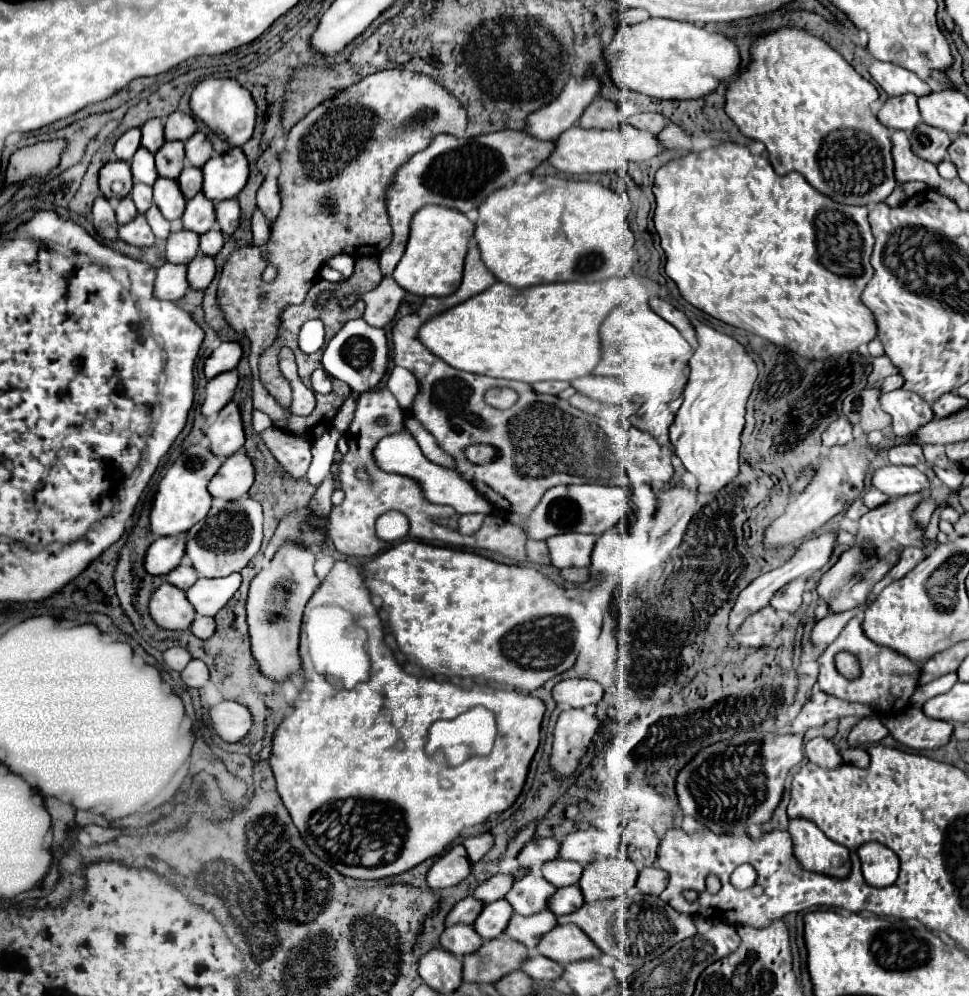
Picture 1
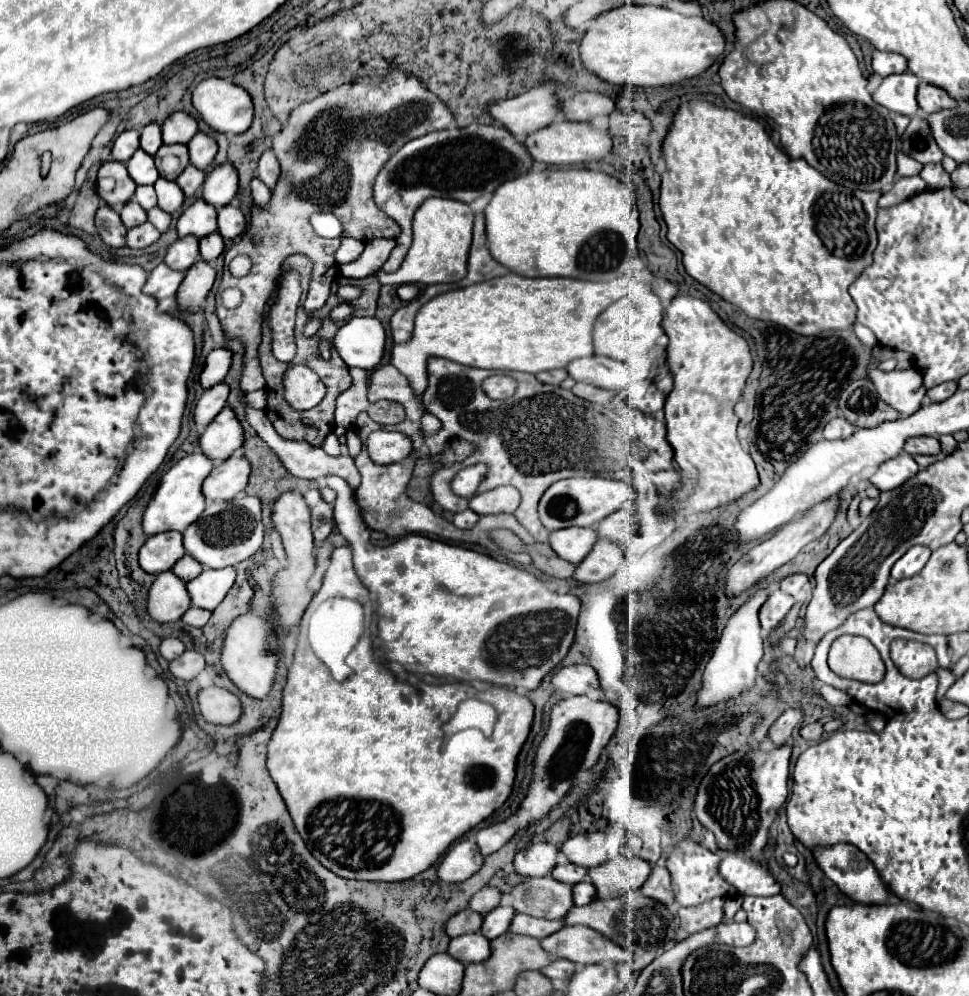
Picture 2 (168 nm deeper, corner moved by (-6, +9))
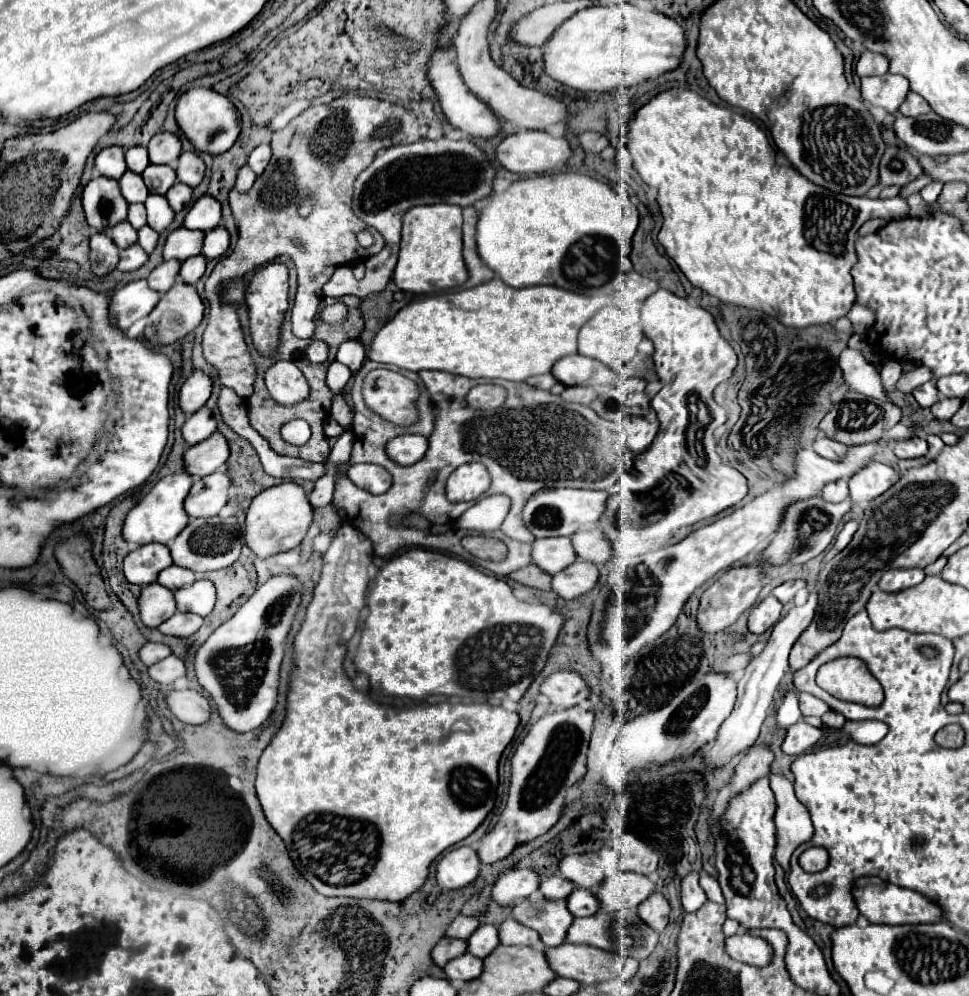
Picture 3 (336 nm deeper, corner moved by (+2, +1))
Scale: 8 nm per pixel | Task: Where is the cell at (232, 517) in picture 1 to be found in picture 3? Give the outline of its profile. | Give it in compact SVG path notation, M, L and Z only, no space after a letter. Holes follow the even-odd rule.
M219 516L191 518L185 530L169 544L173 562L193 572L213 572L213 570L227 568L239 558L241 548L243 548L243 538L235 516L231 516L229 520L221 520Z

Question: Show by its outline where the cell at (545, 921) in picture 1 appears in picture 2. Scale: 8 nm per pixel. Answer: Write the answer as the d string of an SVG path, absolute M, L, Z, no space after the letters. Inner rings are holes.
M515 914L509 930L513 934L521 934L521 936L531 936L531 938L547 938L553 932L557 932L559 928L563 928L563 920L555 922L555 920L543 920L543 918L531 918L525 914Z

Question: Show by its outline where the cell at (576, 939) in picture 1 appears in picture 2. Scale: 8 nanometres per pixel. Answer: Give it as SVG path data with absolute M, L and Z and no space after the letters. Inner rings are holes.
M563 926L559 932L543 938L541 946L553 958L565 958L583 966L601 962L631 962L631 954L625 948L587 926Z

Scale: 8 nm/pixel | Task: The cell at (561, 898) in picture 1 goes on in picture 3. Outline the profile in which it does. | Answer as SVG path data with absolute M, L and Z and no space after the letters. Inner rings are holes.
M579 888L571 892L571 896L567 898L567 906L573 916L591 916L599 910L595 894L591 890L579 890Z

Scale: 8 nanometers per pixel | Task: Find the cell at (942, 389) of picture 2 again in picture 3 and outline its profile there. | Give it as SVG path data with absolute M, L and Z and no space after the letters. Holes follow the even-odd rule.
M935 382L923 384L921 388L917 388L917 390L913 392L913 396L915 396L915 400L917 400L923 408L929 408L929 406L933 406L935 402L939 402L939 390L937 390Z

